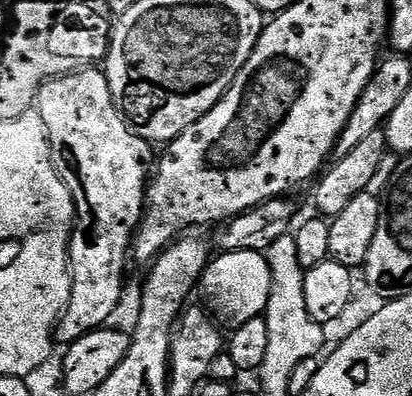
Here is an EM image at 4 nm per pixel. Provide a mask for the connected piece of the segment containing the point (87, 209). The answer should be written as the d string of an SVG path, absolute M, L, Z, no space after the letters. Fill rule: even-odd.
M83 66L66 76L47 80L39 88L37 111L47 127L51 143L51 161L57 174L75 200L75 227L71 230L69 263L71 266L71 297L67 309L55 325L54 339L66 346L77 338L104 327L123 296L123 275L127 272L127 256L132 255L133 241L145 215L147 190L153 175L152 145L137 135L113 102L106 71L95 66Z

